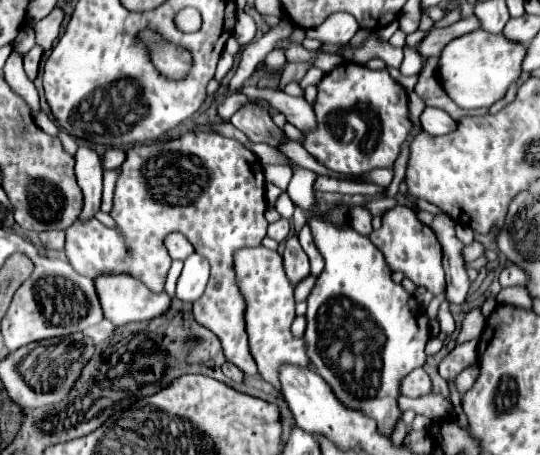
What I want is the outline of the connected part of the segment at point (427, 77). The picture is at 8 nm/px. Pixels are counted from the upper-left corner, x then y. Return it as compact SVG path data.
M428 57L426 61L426 67L422 69L420 73L420 79L416 83L416 93L424 99L426 105L432 105L432 107L440 107L444 109L454 121L460 121L462 117L466 115L478 115L478 113L486 113L484 109L478 109L478 111L464 111L460 109L458 105L454 105L454 101L448 97L448 93L442 89L440 81L438 81L438 57Z

